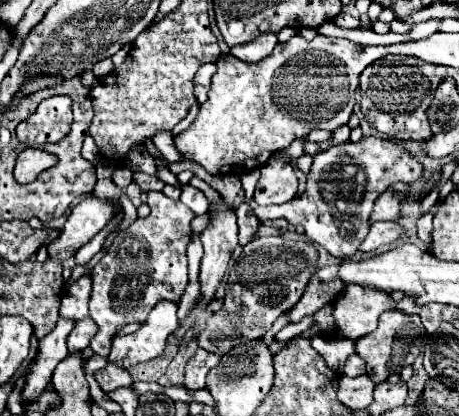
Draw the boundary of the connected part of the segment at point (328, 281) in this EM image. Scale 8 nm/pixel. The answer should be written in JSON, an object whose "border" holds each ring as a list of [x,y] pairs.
{"border":[[[337,265],[323,267],[309,279],[303,297],[293,305],[293,309],[285,311],[283,317],[287,317],[289,323],[299,323],[303,317],[313,315],[329,301],[335,301],[343,289],[345,285],[337,281]]]}

